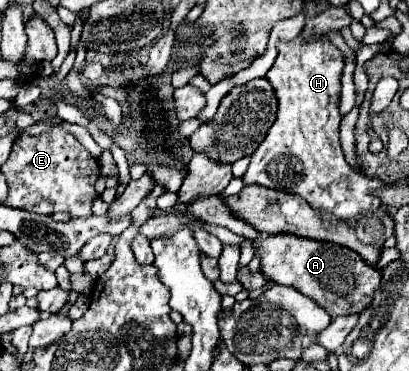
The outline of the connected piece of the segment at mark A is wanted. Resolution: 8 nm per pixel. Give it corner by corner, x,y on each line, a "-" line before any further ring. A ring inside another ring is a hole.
270,235
254,239
254,247
256,255
262,257
262,273
266,277
298,289
302,295
314,299
330,317
360,315
360,311
372,303
374,291
380,287
380,271
366,265
356,251
342,245
296,235

